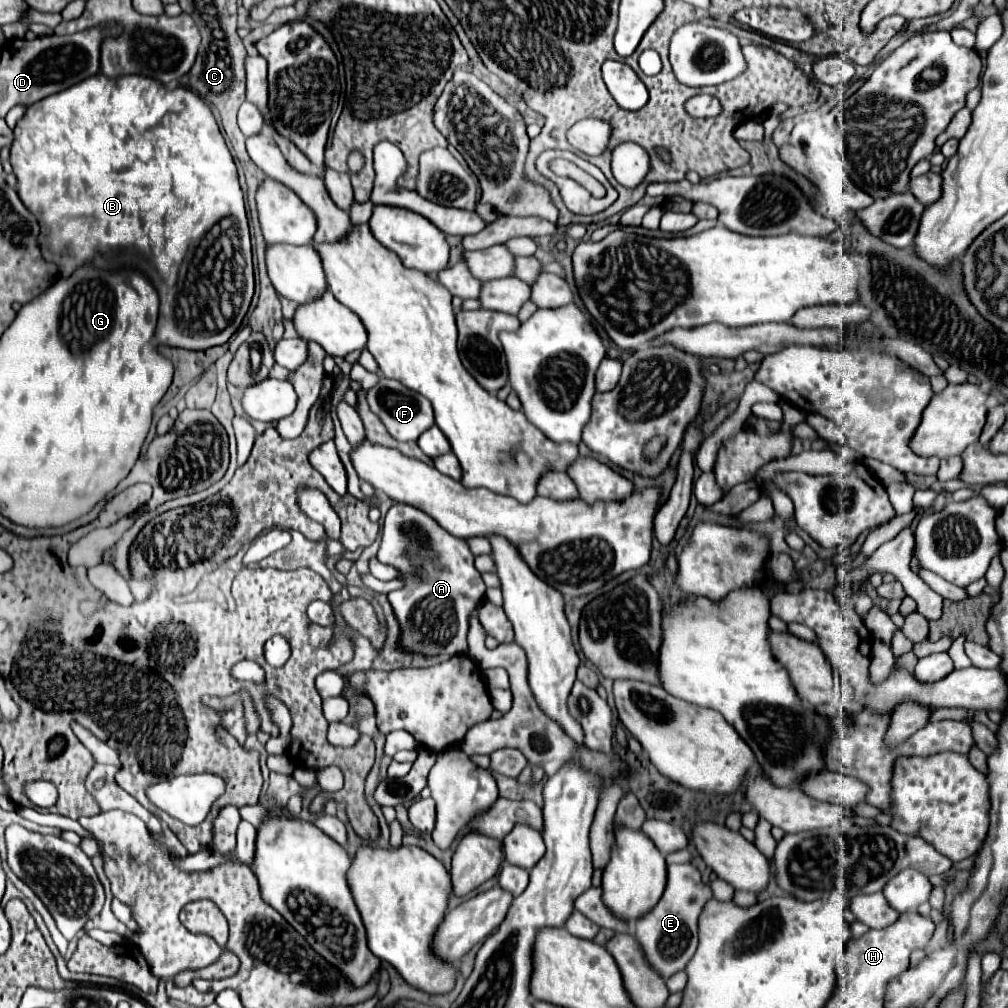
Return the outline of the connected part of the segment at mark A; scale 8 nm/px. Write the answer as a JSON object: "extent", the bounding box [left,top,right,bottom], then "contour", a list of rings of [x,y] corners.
{"extent":[378,502,486,656],"contour":[[[396,502],[384,518],[378,560],[400,570],[404,582],[402,590],[388,594],[402,624],[402,646],[426,656],[466,654],[468,620],[486,594],[482,574],[474,568],[474,556],[468,542],[448,534],[426,512]]]}

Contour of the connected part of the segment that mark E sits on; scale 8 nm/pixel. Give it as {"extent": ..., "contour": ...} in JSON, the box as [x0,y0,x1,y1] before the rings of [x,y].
{"extent":[634,864,714,978],"contour":[[[670,864],[668,866],[668,882],[664,888],[662,898],[658,904],[634,922],[634,934],[640,942],[648,962],[664,976],[670,978],[672,974],[686,968],[688,960],[696,952],[698,944],[698,916],[708,900],[714,894],[708,884],[702,882],[700,870],[694,864]]]}

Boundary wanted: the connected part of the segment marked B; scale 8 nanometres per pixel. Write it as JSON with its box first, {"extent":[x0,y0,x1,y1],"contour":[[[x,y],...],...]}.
{"extent":[10,72,254,350],"contour":[[[102,72],[82,80],[54,96],[48,96],[32,106],[26,108],[26,114],[18,120],[14,128],[14,144],[10,162],[14,174],[18,178],[18,196],[22,202],[44,222],[48,224],[50,232],[50,250],[54,254],[66,254],[72,260],[60,262],[60,274],[70,276],[80,264],[92,260],[94,254],[110,254],[124,248],[136,248],[148,262],[142,264],[142,272],[152,280],[154,288],[160,294],[160,318],[156,328],[158,342],[166,346],[178,346],[188,350],[206,350],[212,346],[220,346],[228,342],[228,338],[238,330],[242,318],[248,312],[252,294],[254,294],[254,274],[252,274],[252,252],[250,252],[250,234],[248,234],[248,220],[244,210],[244,194],[238,182],[238,170],[234,158],[226,146],[224,136],[214,120],[210,106],[192,90],[166,90],[158,80],[148,76],[118,76],[108,78]]]}

